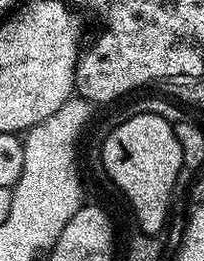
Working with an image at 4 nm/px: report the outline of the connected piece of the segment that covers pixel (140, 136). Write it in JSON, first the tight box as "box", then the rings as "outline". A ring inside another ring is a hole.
{"box":[100,113,182,234],"outline":[[[130,113],[126,122],[120,123],[111,133],[103,136],[100,142],[102,142],[102,165],[106,168],[111,183],[126,196],[126,201],[130,204],[135,219],[138,220],[137,228],[147,234],[161,234],[172,217],[170,200],[176,196],[174,184],[182,166],[180,143],[176,143],[173,124],[166,122],[160,115]]]}

